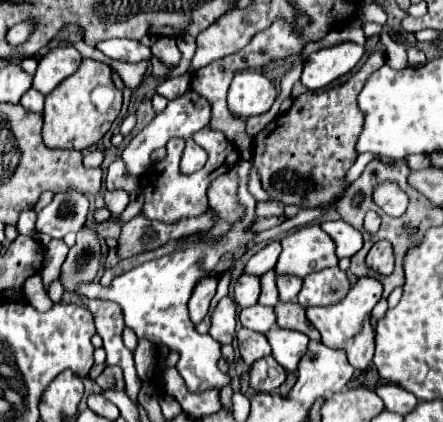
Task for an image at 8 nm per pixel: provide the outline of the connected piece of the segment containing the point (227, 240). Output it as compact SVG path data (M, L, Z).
M240 160L237 163L237 175L239 175L239 189L237 189L237 201L245 209L243 215L229 225L229 231L221 237L207 237L207 235L187 235L177 241L177 247L173 253L145 261L143 265L125 271L117 275L111 285L101 283L89 283L81 285L79 293L89 299L105 299L113 301L123 309L125 325L131 327L139 339L151 341L155 347L165 345L169 351L179 353L177 371L185 379L185 385L191 393L203 393L207 389L223 389L231 383L231 377L227 373L221 373L217 367L217 361L221 357L221 345L211 335L197 333L195 325L191 323L188 311L189 297L193 295L193 287L211 275L219 267L219 261L223 255L231 253L231 261L237 263L253 245L257 231L251 231L255 223L255 199L248 190L250 161Z

